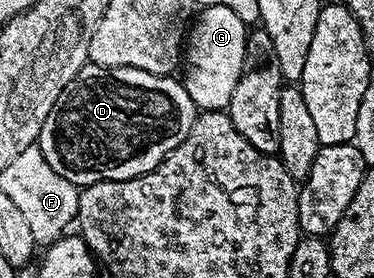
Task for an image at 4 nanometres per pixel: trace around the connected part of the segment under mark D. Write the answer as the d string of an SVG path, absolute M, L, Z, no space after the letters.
M87 62L86 66L80 69L76 78L64 89L64 93L60 93L56 105L52 105L52 113L48 113L48 121L44 121L36 145L40 149L40 153L44 153L44 161L48 161L48 165L52 165L52 169L56 169L56 173L60 173L60 177L64 177L64 181L81 189L105 179L140 177L144 173L156 169L156 165L160 161L164 161L164 157L168 153L172 153L172 149L176 149L176 145L180 145L180 141L184 141L184 137L188 137L194 124L195 114L196 108L192 97L188 97L186 87L177 78L169 75L153 75L144 69L132 69L131 67L97 67L96 64Z

